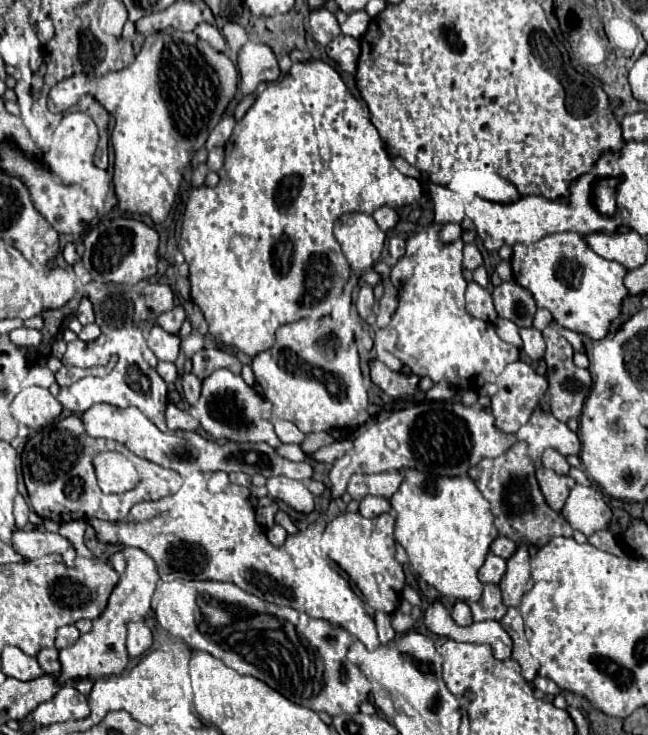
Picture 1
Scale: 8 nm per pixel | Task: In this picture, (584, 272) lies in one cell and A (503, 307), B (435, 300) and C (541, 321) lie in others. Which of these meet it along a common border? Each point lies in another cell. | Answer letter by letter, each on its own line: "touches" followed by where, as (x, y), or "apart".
A: touches (528, 290)
B: apart
C: touches (549, 311)

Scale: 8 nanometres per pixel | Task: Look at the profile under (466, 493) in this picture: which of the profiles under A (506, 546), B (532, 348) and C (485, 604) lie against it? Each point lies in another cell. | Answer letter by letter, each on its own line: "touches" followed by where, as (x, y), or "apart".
A: touches (492, 543)
B: apart
C: touches (480, 597)

